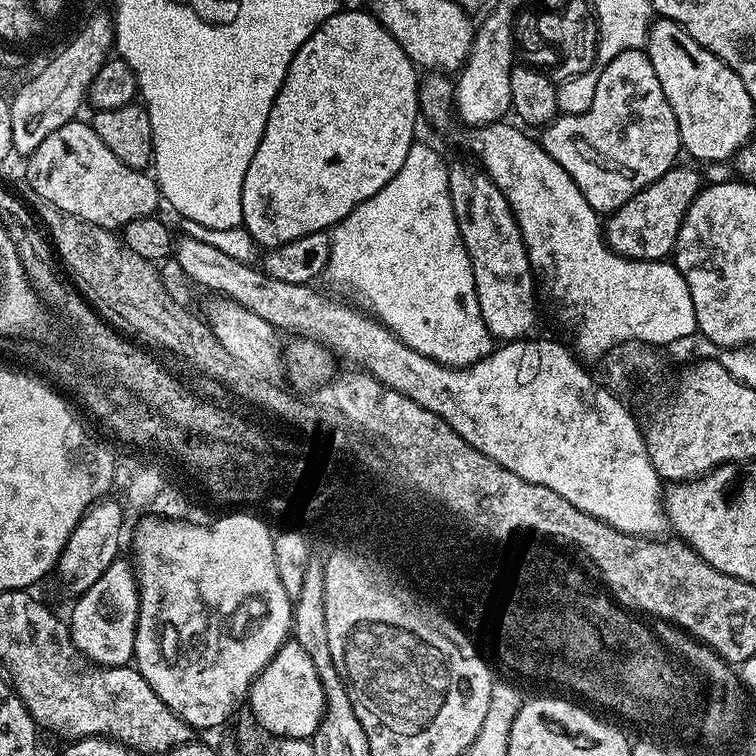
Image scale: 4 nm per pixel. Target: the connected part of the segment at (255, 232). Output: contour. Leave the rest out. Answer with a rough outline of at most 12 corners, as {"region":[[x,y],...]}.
{"region":[[367,10],[294,54],[242,182],[261,249],[406,162],[417,65]]}

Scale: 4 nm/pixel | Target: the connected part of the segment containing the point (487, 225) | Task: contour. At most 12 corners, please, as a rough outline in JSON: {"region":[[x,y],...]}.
{"region":[[452,164],[450,200],[487,332],[523,340],[538,281],[510,202]]}

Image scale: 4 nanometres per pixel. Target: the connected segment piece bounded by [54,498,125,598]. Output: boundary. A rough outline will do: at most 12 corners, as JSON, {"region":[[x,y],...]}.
{"region":[[101,498],[74,526],[54,569],[81,596],[120,552],[125,509]]}

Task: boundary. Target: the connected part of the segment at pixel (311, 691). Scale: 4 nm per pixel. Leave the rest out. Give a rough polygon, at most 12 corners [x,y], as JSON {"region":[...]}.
{"region":[[294,638],[246,701],[273,737],[309,739],[324,713],[318,670]]}

